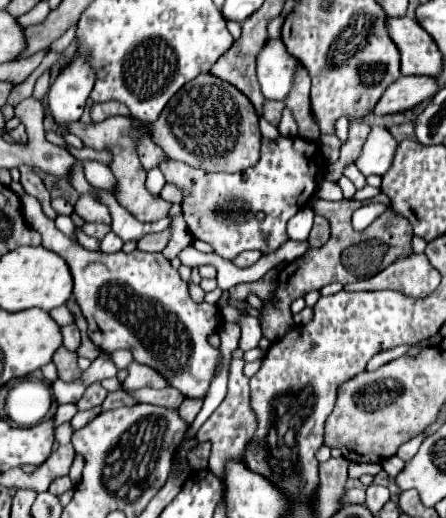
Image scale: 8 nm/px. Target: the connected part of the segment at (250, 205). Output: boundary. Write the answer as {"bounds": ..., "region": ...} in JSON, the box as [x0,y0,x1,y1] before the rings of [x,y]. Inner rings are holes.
{"bounds":[159,137,321,261],"region":[[[279,137],[277,141],[263,139],[261,161],[243,173],[205,173],[173,159],[161,163],[159,169],[167,181],[185,189],[183,213],[191,235],[213,245],[213,251],[223,259],[233,261],[247,249],[271,253],[287,241],[285,225],[317,191],[321,165],[317,143]],[[257,211],[265,213],[263,221],[255,219]]]}

